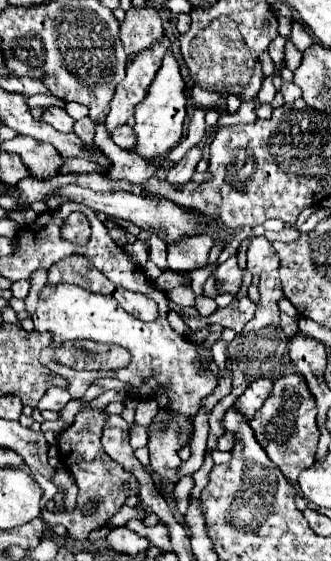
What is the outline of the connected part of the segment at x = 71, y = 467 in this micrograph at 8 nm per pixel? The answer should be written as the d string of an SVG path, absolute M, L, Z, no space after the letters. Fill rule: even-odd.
M83 408L77 416L75 422L59 434L59 450L65 460L67 470L73 474L77 486L79 486L79 498L77 498L77 508L73 512L67 510L57 510L53 514L45 514L43 522L45 524L63 524L73 540L85 540L91 530L105 526L107 520L121 508L127 496L137 494L137 480L133 474L125 472L117 462L113 462L101 448L101 430L103 430L103 420L105 412L103 410L93 410L93 408ZM81 500L97 500L97 506L91 514L81 514Z

